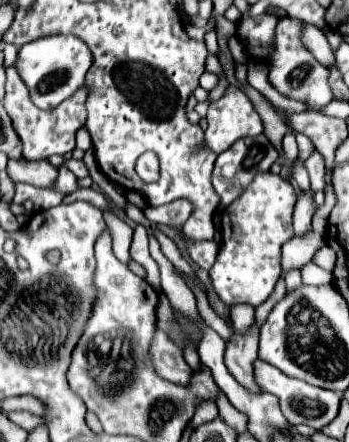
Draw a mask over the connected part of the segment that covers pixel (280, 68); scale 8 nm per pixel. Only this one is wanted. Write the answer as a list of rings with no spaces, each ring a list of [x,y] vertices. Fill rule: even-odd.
[[[280,18],[278,26],[276,26],[276,42],[274,42],[274,54],[268,60],[268,68],[270,68],[270,82],[288,98],[306,102],[310,108],[318,110],[324,104],[328,104],[332,100],[332,88],[328,86],[328,76],[330,70],[324,68],[314,56],[312,52],[308,52],[308,48],[304,46],[304,42],[300,40],[300,28],[304,28],[304,22],[298,18]]]

